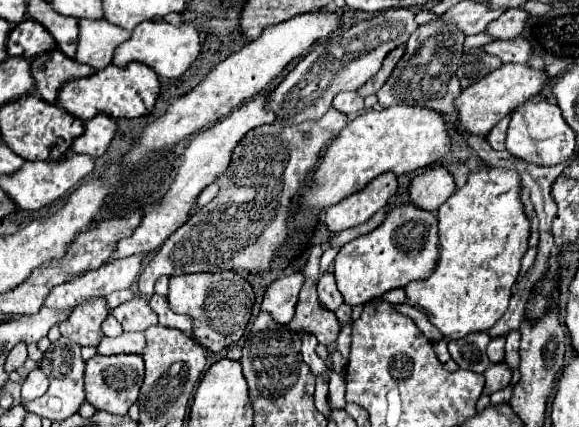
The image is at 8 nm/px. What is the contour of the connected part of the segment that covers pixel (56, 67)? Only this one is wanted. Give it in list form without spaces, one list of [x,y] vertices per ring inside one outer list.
[[[52,49],[32,59],[32,77],[36,83],[36,93],[44,101],[52,103],[56,103],[56,93],[66,81],[92,75],[92,71],[94,69],[90,65],[70,59],[60,49]]]

